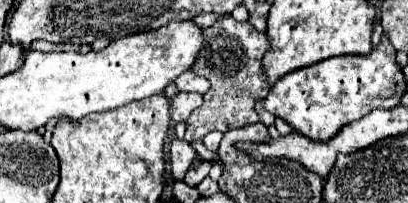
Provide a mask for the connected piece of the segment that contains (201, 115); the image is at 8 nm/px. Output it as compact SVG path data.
M225 16L223 20L215 22L205 30L205 44L203 44L203 56L199 56L199 62L191 68L195 74L207 78L211 82L209 92L203 96L205 102L187 118L187 132L185 140L201 140L207 132L213 130L233 130L251 122L259 122L261 116L255 112L255 102L265 98L271 90L271 84L267 82L265 70L263 70L263 56L269 50L269 40L265 34L255 30L251 24L241 24L233 20L231 16Z

